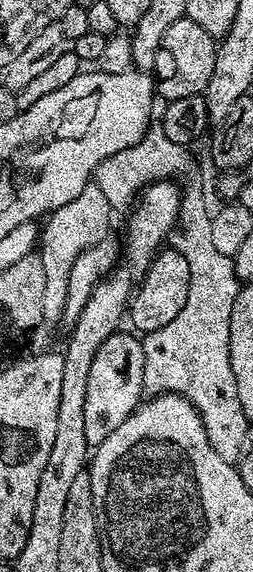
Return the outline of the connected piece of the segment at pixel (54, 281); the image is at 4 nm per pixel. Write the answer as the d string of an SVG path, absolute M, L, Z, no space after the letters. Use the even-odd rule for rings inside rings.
M87 183L81 194L64 207L56 209L44 222L40 232L39 256L45 272L44 302L42 315L44 322L61 321L64 305L68 297L69 273L73 263L91 246L95 246L110 234L113 210L98 184Z

